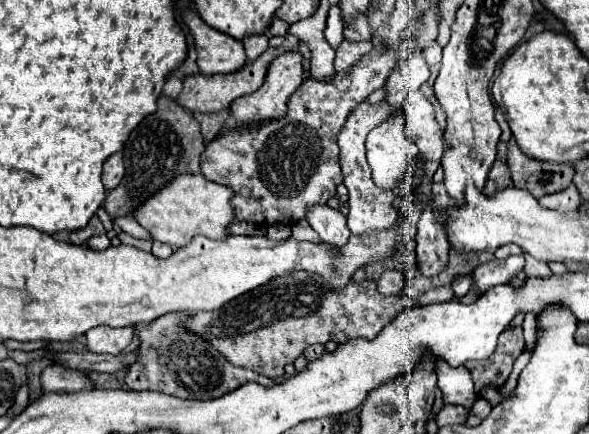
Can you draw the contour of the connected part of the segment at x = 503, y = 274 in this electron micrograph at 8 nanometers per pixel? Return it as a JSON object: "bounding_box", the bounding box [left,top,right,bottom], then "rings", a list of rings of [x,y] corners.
{"bounding_box":[472,255,524,291],"rings":[[[510,255],[502,261],[498,261],[498,259],[486,261],[472,271],[472,279],[474,279],[472,289],[486,291],[494,285],[510,283],[510,279],[514,279],[522,269],[524,269],[524,257],[520,257],[520,255]]]}

